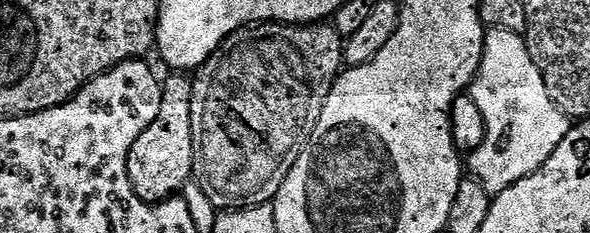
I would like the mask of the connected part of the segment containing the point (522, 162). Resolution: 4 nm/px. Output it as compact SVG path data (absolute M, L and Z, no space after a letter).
M486 29L483 37L483 61L479 67L479 75L471 81L469 94L473 102L477 102L487 123L485 142L481 142L476 152L470 153L469 172L474 179L481 182L481 186L485 186L485 190L493 198L509 190L509 186L541 170L545 162L549 162L553 150L561 146L563 139L572 130L572 117L565 115L555 105L553 98L549 98L549 90L545 90L545 78L541 78L541 70L537 70L537 62L533 62L529 54L526 39L509 30Z

